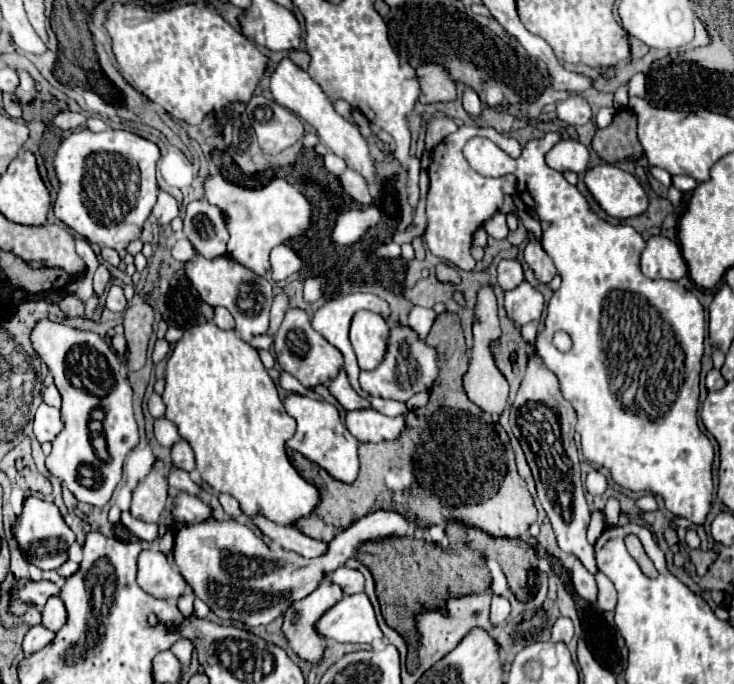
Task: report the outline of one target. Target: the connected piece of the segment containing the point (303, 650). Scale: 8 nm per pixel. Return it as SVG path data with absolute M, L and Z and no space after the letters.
M325 579L319 589L315 589L311 595L307 595L303 601L293 603L285 611L285 623L283 631L287 635L287 641L291 649L307 659L309 663L319 663L325 651L325 641L315 633L315 621L333 607L343 597L341 589L329 579Z

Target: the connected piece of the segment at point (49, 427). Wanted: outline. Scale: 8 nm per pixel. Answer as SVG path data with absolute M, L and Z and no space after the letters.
M41 403L33 417L33 431L35 431L35 437L39 439L39 443L53 441L61 429L63 429L63 423L61 423L59 409Z

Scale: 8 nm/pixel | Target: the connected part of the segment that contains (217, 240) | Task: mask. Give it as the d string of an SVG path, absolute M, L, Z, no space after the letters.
M193 201L187 205L183 219L183 233L195 251L207 259L225 255L229 233L225 229L221 211L207 201Z

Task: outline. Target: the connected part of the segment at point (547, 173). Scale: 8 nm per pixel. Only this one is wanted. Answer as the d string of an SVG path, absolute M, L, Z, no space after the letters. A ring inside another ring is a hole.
M549 131L545 133L541 139L531 139L527 141L527 145L523 147L521 155L517 159L511 159L505 151L501 151L493 141L485 139L485 137L473 137L463 153L465 153L465 159L469 161L469 165L485 175L485 177L503 177L503 175L515 175L517 177L517 195L519 199L529 207L533 209L541 221L549 221L551 227L543 233L541 237L541 245L543 249L551 255L555 267L557 267L557 273L561 275L563 283L561 287L553 293L551 301L549 301L549 307L547 307L547 319L545 319L545 329L543 333L537 335L537 353L543 357L545 365L559 377L561 381L561 393L563 397L573 405L573 409L577 411L577 431L581 435L581 451L583 455L597 463L597 465L603 465L611 471L615 483L619 483L621 487L625 489L631 489L635 493L643 491L643 493L657 493L665 499L665 507L681 517L687 517L691 519L695 525L703 525L705 521L705 515L709 513L709 507L711 507L711 491L713 491L713 481L711 481L711 463L713 463L713 445L711 441L701 433L699 429L699 423L697 423L697 399L699 399L699 383L700 383L700 372L701 372L701 359L704 353L704 339L706 335L706 321L705 321L705 311L701 307L701 303L697 301L697 297L681 287L677 281L661 281L661 279L649 279L641 273L639 269L639 255L645 247L645 241L641 239L641 235L629 227L629 225L611 225L609 221L601 219L597 213L593 213L591 205L587 203L587 199L579 193L579 189L575 185L569 185L563 177L563 173L547 167L545 163L545 153L561 139L561 135L557 131ZM555 331L567 331L569 337L573 339L573 347L571 351L567 353L561 353L559 349L555 349L553 345L553 335Z

